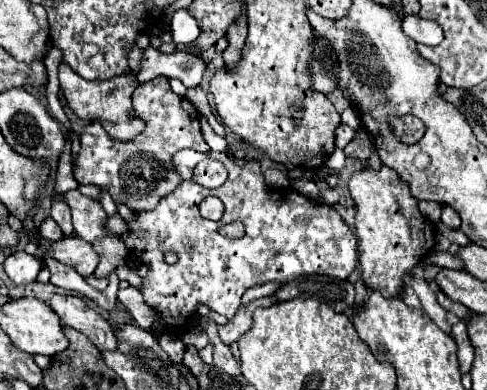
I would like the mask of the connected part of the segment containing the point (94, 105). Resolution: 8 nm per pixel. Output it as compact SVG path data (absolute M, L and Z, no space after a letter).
M65 62L59 66L59 84L61 90L67 98L69 108L83 120L99 120L103 128L109 132L111 138L115 140L131 140L133 136L141 134L145 128L145 122L141 118L131 118L129 112L133 110L131 106L131 94L135 86L139 84L135 74L129 70L129 74L121 74L111 80L85 80L79 74L75 74Z

